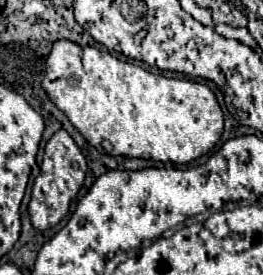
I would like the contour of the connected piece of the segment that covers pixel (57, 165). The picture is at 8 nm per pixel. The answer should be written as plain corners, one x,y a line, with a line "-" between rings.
59,130
57,134
53,134
53,138
45,146
41,172
35,178
33,188
31,188
29,220
35,230
39,230
39,232
49,230
67,216
71,200
77,196
77,192
83,186
85,172
87,172
87,160
83,156
83,152
79,150
79,146
73,142
73,138
65,130

